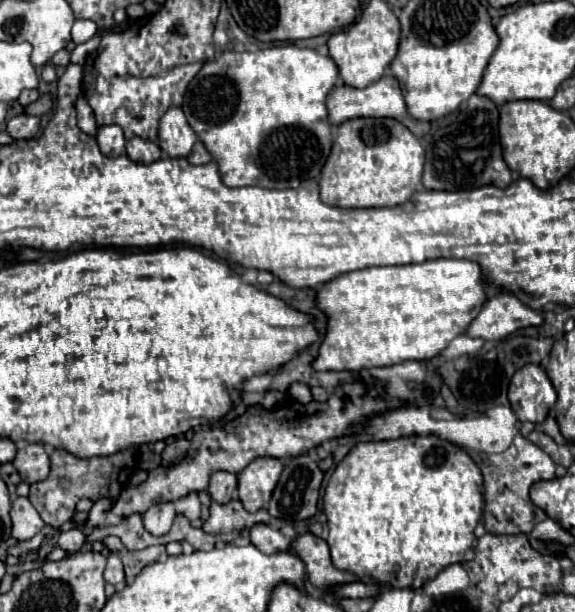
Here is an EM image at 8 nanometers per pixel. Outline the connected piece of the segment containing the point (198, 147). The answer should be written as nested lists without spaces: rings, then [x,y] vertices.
[[[197,142],[197,144],[193,146],[193,150],[191,150],[191,154],[187,156],[187,160],[189,160],[191,164],[195,164],[195,166],[201,166],[201,164],[211,162],[211,154],[205,150],[205,146],[203,146],[201,142]]]

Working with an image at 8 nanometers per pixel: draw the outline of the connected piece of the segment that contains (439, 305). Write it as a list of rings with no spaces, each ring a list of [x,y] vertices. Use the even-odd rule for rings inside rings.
[[[439,258],[439,260],[427,260],[421,264],[405,264],[405,266],[375,266],[375,268],[363,268],[363,270],[355,270],[355,272],[347,272],[337,276],[335,280],[327,282],[319,292],[317,292],[317,306],[321,310],[325,310],[325,314],[329,316],[329,332],[323,338],[323,346],[319,348],[319,358],[313,362],[315,370],[363,370],[363,368],[377,368],[377,366],[395,366],[401,364],[405,360],[431,360],[435,356],[439,356],[453,338],[457,338],[459,334],[465,334],[467,328],[471,326],[471,322],[475,320],[475,316],[481,312],[483,304],[487,302],[487,288],[489,282],[483,280],[483,270],[477,262],[471,260],[455,260],[455,258]]]

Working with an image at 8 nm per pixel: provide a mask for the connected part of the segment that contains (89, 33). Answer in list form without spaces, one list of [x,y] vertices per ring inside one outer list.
[[[77,20],[77,22],[73,24],[73,30],[71,30],[71,36],[73,36],[73,42],[75,42],[75,44],[87,42],[87,40],[91,40],[95,34],[97,34],[97,26],[95,26],[95,22],[91,22],[91,20]]]

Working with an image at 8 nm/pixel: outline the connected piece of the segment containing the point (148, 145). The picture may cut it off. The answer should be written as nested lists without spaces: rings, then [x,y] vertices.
[[[131,138],[127,140],[127,156],[133,162],[143,162],[143,164],[151,164],[155,160],[159,160],[163,156],[161,148],[149,140],[143,138]]]

